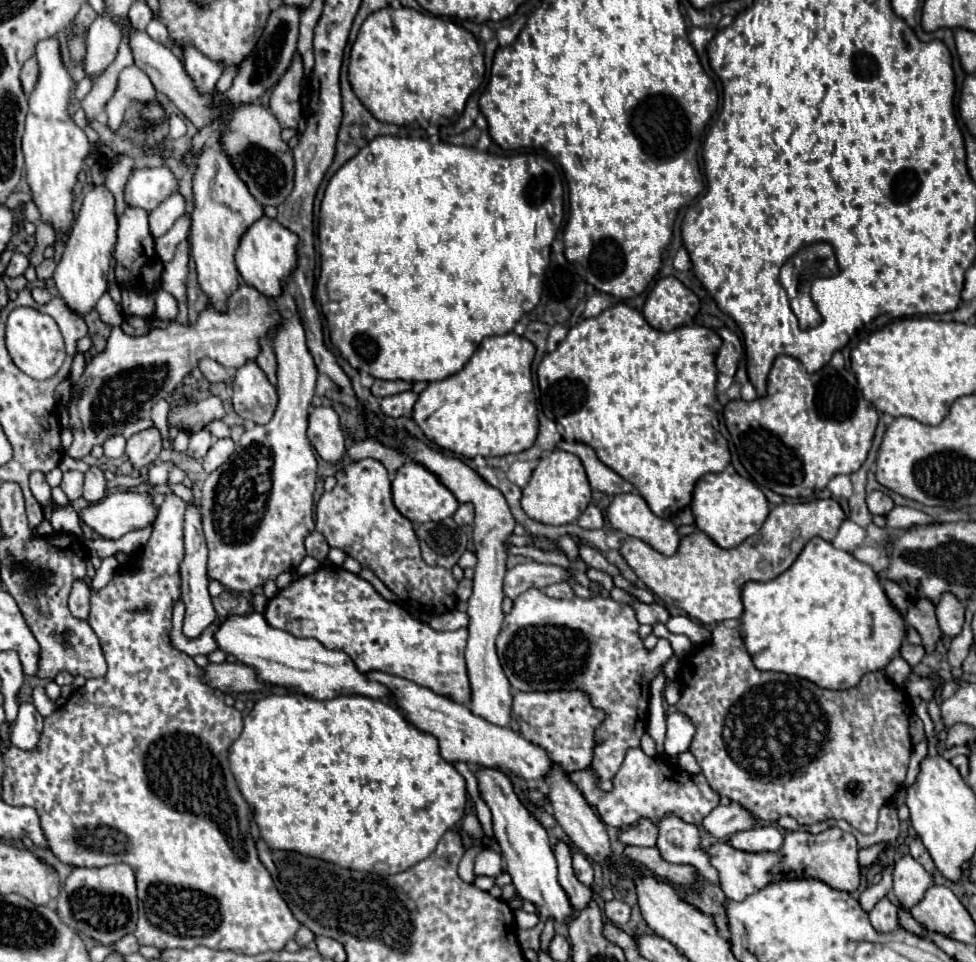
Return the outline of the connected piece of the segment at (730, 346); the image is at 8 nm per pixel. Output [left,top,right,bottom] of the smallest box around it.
[716,328,742,376]

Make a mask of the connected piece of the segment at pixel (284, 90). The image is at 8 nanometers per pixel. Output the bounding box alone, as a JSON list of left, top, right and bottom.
[270,52,302,128]

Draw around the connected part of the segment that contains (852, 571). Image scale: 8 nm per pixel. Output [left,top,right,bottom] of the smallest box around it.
[742,538,906,690]

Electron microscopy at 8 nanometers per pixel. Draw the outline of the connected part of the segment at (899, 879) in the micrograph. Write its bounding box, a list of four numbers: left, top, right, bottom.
[892,856,932,910]

